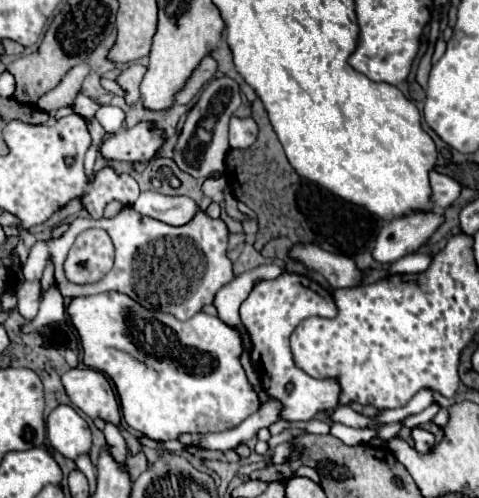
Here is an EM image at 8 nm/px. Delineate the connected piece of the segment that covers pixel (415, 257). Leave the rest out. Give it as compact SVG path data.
M412 253L392 263L390 273L422 273L428 269L432 257L428 253Z

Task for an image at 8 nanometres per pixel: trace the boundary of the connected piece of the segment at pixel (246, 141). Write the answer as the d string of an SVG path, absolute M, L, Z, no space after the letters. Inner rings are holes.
M252 117L230 119L230 147L232 149L248 149L256 141L256 135L258 135L258 127Z

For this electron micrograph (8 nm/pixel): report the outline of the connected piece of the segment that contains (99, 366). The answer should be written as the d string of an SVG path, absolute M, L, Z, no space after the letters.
M108 291L98 295L74 297L66 313L76 327L84 351L84 363L96 371L106 373L120 395L122 417L132 429L154 441L178 439L182 433L216 433L240 425L250 413L260 409L258 395L250 387L240 365L240 335L222 319L196 313L188 321L180 321L170 313L156 313L144 309L126 293Z

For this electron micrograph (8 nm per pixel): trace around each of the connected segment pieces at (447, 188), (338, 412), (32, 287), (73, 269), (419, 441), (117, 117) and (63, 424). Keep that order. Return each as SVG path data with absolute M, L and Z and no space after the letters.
M436 171L430 173L430 185L432 185L432 201L440 209L448 209L462 191L462 185L458 181L454 181L448 175L440 175Z
M348 405L336 407L336 409L330 413L330 417L332 417L336 423L344 423L344 425L348 425L348 427L368 427L368 425L372 423L368 417L358 415L356 411L352 411Z
M24 281L16 287L18 311L24 319L34 319L40 305L40 281Z
M84 231L78 235L66 263L66 277L72 283L100 281L114 265L114 245L106 231Z
M414 429L412 439L414 439L414 443L416 443L418 453L426 453L426 451L430 451L432 445L434 445L434 435L428 433L428 431L424 431L424 429Z
M100 107L96 111L96 119L108 133L118 133L122 129L122 123L126 119L124 111L118 107Z
M58 405L48 415L48 439L52 447L68 459L86 455L92 447L88 423L70 405Z

